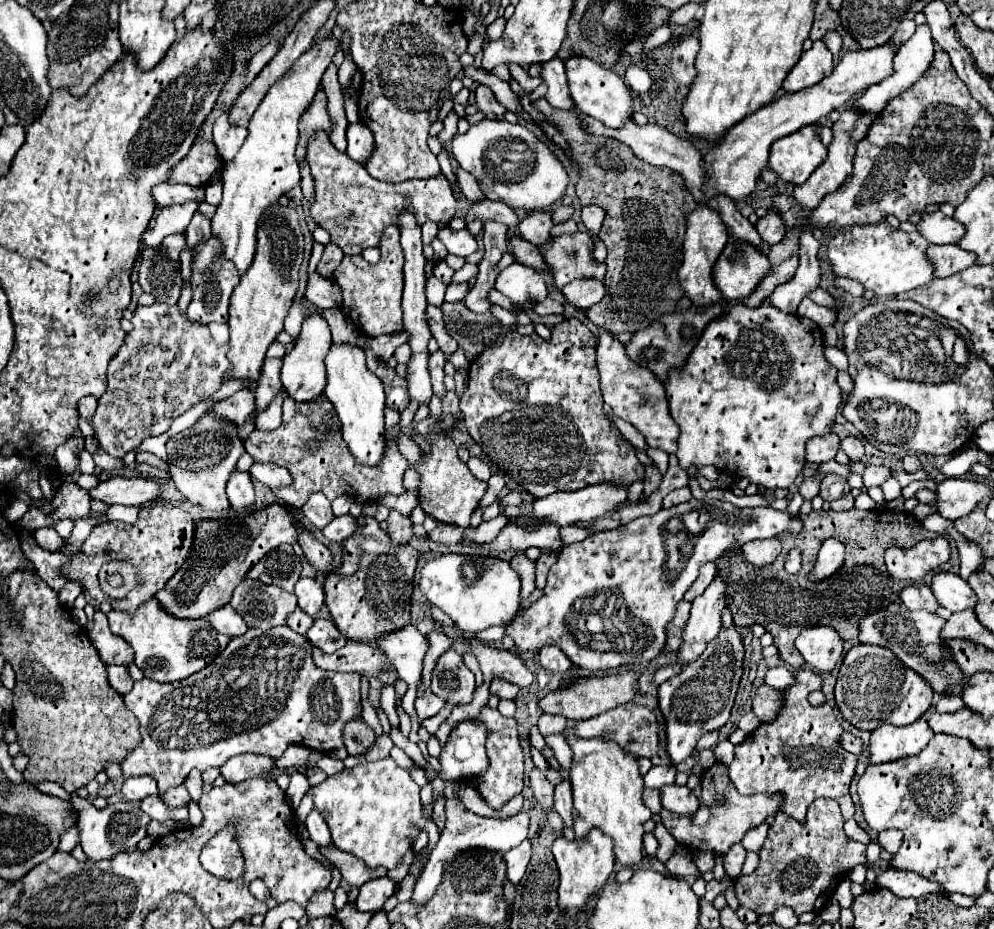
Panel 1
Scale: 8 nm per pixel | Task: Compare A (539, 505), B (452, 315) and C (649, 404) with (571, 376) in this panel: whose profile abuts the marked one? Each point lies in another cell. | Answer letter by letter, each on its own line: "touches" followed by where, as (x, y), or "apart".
A: touches (579, 489)
B: touches (492, 346)
C: touches (598, 372)

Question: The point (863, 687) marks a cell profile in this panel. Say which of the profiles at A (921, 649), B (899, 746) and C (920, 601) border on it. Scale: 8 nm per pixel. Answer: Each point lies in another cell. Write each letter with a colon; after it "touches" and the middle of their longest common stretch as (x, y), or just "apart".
A: touches (900, 661)
B: touches (897, 725)
C: apart

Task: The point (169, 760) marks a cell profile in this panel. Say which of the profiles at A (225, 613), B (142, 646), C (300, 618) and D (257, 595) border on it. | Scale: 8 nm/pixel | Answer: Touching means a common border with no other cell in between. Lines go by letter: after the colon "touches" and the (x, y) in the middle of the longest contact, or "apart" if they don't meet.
A: touches (240, 635)
B: touches (192, 674)
C: touches (295, 630)
D: touches (266, 629)

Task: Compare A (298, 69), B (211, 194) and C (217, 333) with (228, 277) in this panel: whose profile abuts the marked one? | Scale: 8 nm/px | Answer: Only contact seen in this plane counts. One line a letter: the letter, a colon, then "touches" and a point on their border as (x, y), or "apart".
A: touches (227, 261)
B: apart
C: touches (217, 322)

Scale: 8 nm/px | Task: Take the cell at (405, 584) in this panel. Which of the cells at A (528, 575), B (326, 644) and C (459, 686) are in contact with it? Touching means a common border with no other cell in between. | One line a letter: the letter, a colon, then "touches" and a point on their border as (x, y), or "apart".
A: apart
B: touches (338, 629)
C: apart

